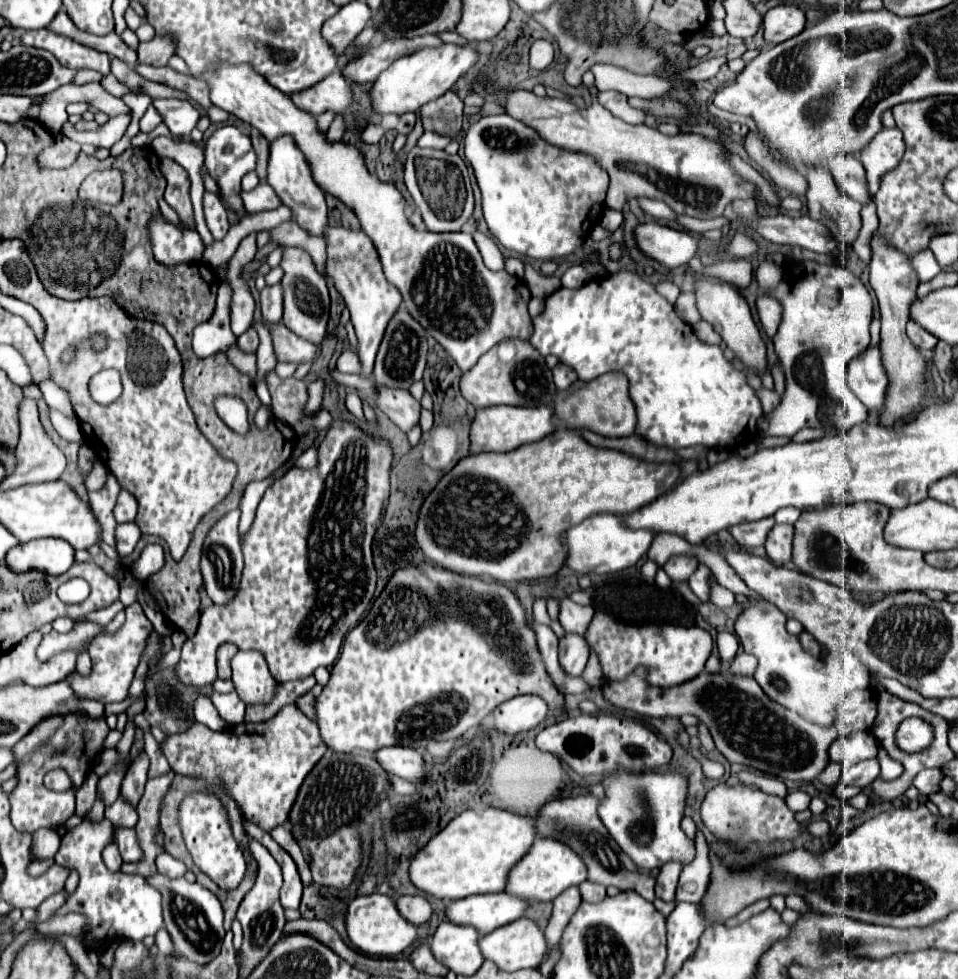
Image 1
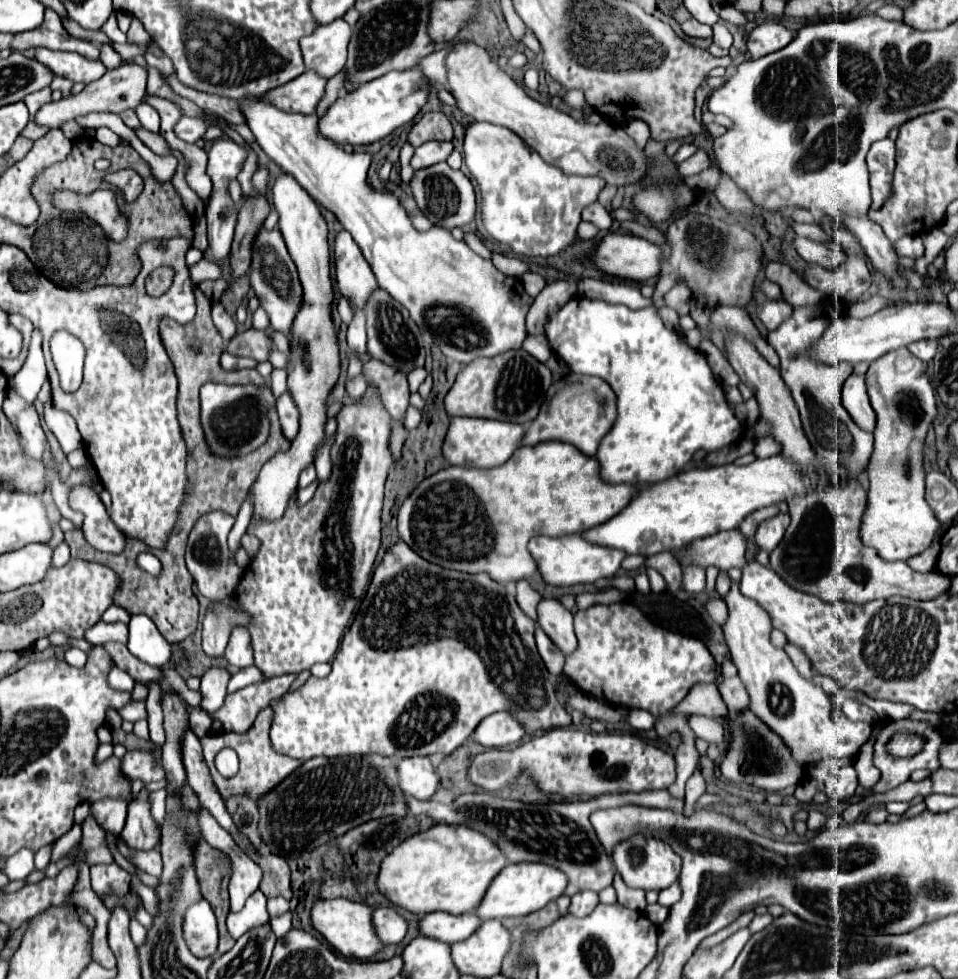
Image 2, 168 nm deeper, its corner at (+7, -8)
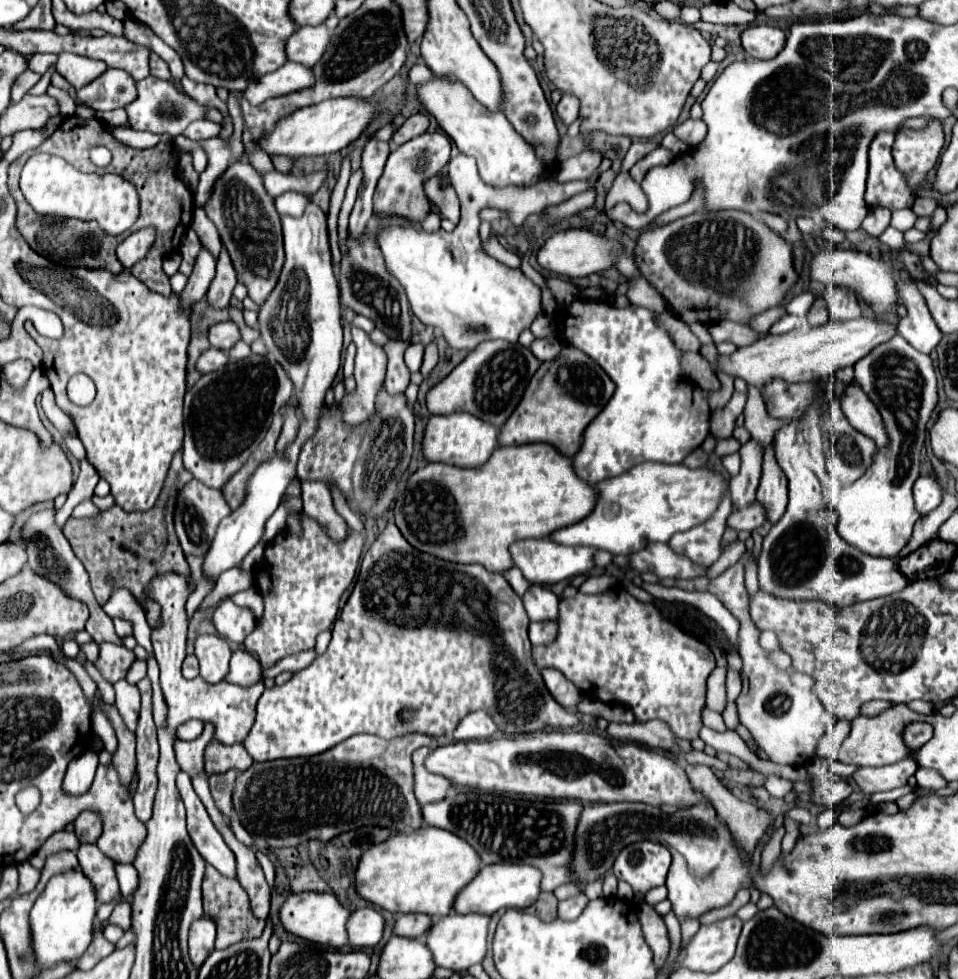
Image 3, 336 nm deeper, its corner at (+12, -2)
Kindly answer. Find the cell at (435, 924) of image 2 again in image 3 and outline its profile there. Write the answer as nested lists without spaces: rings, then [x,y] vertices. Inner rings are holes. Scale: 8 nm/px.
[[[402,914],[396,918],[392,932],[404,938],[420,938],[428,932],[430,924],[432,924],[432,918],[426,914]]]

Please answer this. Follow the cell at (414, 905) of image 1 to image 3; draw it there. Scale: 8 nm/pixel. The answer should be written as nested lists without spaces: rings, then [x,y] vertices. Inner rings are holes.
[[[366,906],[350,914],[348,918],[348,944],[352,948],[376,946],[384,932],[384,918],[378,910]]]

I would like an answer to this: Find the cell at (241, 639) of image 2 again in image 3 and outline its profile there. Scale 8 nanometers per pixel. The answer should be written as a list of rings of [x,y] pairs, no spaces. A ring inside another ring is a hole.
[[[230,598],[218,604],[212,620],[214,620],[216,632],[234,644],[242,644],[244,638],[256,628],[256,618],[252,610],[236,606]]]

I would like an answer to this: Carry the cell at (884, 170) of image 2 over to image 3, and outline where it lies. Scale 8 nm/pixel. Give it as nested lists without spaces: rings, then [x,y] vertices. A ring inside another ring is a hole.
[[[880,132],[870,146],[870,168],[866,186],[866,204],[870,208],[884,206],[888,210],[912,208],[914,194],[906,176],[894,166],[892,158],[894,132]]]

